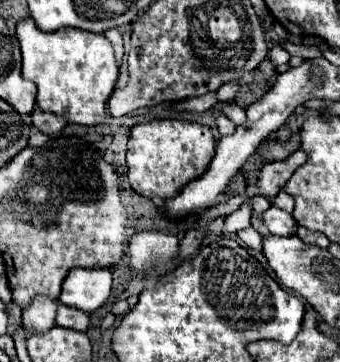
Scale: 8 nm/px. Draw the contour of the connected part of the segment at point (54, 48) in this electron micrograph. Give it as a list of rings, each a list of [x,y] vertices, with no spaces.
[[[31,18],[17,24],[17,40],[23,54],[23,78],[37,84],[37,106],[45,112],[51,112],[67,122],[75,124],[101,124],[107,118],[107,100],[115,90],[119,78],[119,66],[113,56],[113,46],[103,34],[91,34],[85,30],[63,28],[57,32],[41,32]]]

